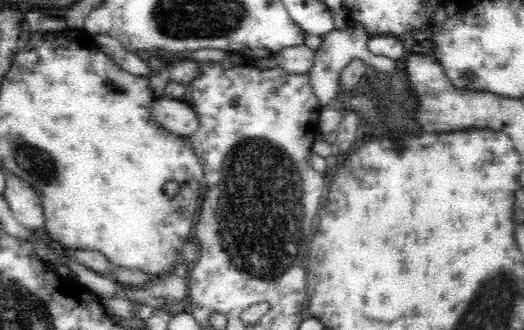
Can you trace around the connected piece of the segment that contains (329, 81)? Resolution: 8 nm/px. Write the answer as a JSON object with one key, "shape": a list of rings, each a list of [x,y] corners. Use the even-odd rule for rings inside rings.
{"shape":[[[349,24],[348,28],[336,29],[332,28],[324,32],[320,38],[320,46],[313,51],[313,64],[308,74],[310,74],[310,82],[318,97],[320,107],[326,106],[332,97],[337,95],[337,81],[341,71],[350,63],[359,59],[363,61],[371,70],[380,74],[396,74],[395,60],[378,55],[372,55],[367,50],[367,39],[369,38],[366,32],[366,26]]]}

